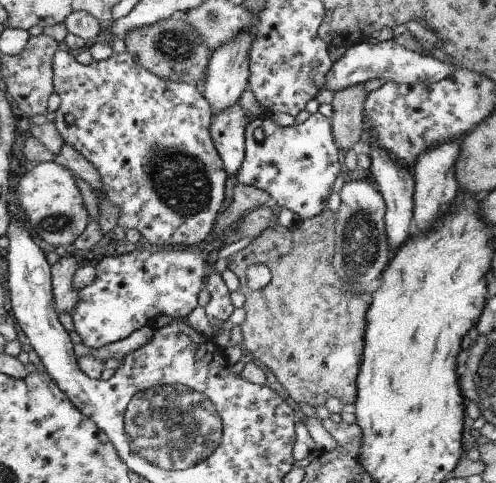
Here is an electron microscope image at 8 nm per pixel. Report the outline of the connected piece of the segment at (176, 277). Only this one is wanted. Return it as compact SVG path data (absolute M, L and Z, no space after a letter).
M126 247L117 256L102 258L95 266L93 282L77 290L77 304L71 313L74 331L87 348L101 348L152 324L160 314L185 319L198 306L197 294L206 278L205 263L199 252L186 247L165 247L155 252Z

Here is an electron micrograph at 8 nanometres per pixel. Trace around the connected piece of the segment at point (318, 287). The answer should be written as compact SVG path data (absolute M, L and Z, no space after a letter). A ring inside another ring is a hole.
M327 207L321 214L299 220L291 227L283 227L273 221L245 248L228 256L226 268L237 276L238 290L244 296L242 307L245 316L239 324L242 348L251 354L253 360L271 370L287 396L296 404L316 408L323 406L329 397L334 397L345 409L349 409L356 397L356 376L362 359L365 312L368 306L361 300L360 294L351 294L345 290L345 286L341 286L341 280L333 270L335 221L336 215ZM252 264L265 264L269 268L271 280L265 288L247 288L245 268Z

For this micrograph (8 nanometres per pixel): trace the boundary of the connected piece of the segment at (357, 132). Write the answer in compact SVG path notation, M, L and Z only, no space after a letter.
M362 84L348 86L333 93L330 125L333 142L341 157L362 138L363 101L367 93Z

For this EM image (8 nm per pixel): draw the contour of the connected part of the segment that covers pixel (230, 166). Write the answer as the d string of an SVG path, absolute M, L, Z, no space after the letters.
M239 104L211 115L209 138L221 159L225 174L236 174L244 156L243 134L249 118Z

